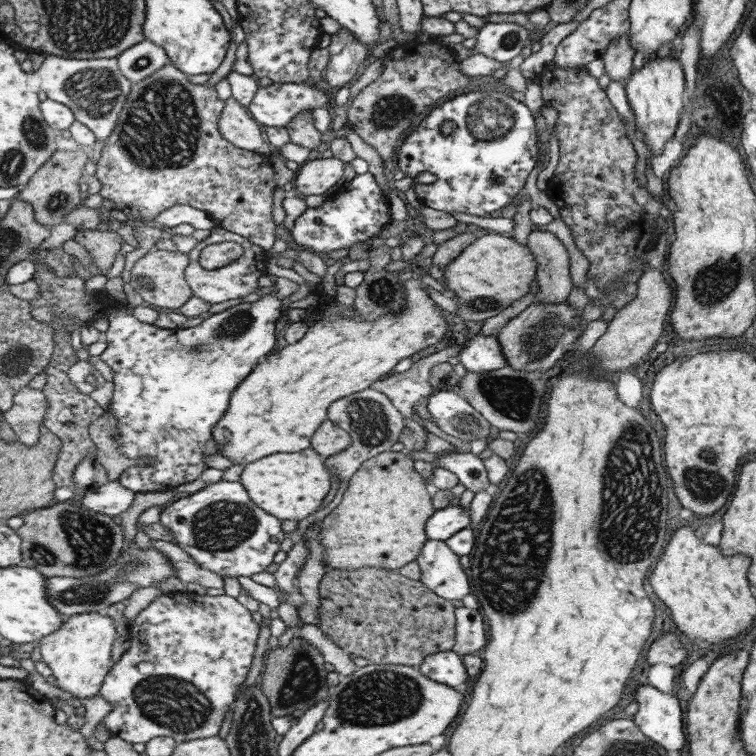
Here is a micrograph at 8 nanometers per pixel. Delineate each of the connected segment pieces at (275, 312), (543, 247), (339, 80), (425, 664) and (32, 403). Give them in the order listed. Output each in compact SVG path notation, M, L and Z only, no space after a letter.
M272 289L264 290L261 297L254 302L231 306L223 310L222 312L203 315L203 321L193 327L187 328L157 328L155 325L145 324L135 319L132 316L132 305L127 305L127 307L118 310L117 312L109 313L108 328L102 334L103 341L107 346L105 350L101 352L99 358L111 368L113 376L111 382L113 382L113 391L110 400L110 412L116 418L116 432L118 432L118 437L115 439L117 448L123 456L127 458L137 458L137 456L151 456L153 458L153 464L151 466L133 466L126 468L121 472L118 482L123 488L127 488L127 491L135 493L143 492L159 492L173 490L180 484L185 484L196 480L199 477L201 470L207 466L203 463L203 456L208 454L218 454L218 446L216 442L212 439L212 431L216 426L216 422L223 416L225 409L227 408L229 397L231 396L233 389L239 384L244 378L253 370L253 367L259 362L260 359L265 358L269 355L269 351L275 346L275 319L280 316L282 311L281 301L274 297Z
M531 230L526 246L535 263L538 291L534 303L562 303L572 288L569 275L569 257L562 252L560 241L545 230Z
M340 27L330 34L330 43L326 46L328 59L322 72L322 82L326 87L343 87L349 85L361 72L359 64L369 54L370 48L359 42L346 28Z
M451 650L424 656L416 667L427 679L445 684L450 688L465 683L468 677L461 662L461 656Z
M25 385L13 395L12 405L3 412L2 418L9 424L19 443L33 446L39 438L46 408L42 391Z

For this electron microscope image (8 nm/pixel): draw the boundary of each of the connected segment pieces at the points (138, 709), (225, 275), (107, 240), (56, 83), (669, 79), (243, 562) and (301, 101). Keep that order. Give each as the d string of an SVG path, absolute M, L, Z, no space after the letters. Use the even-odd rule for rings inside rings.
M162 592L159 596L155 596L154 600L151 600L151 602L129 622L127 634L129 647L123 652L115 664L111 664L107 674L103 677L99 696L101 696L103 700L107 700L109 704L113 704L113 709L103 717L100 724L106 731L110 732L111 737L126 740L126 742L129 742L131 745L149 742L149 739L155 737L172 738L177 743L183 743L188 740L217 735L222 719L225 713L229 711L229 705L234 702L238 694L239 686L245 681L245 675L247 674L249 666L251 666L251 660L253 660L251 656L253 656L257 632L259 632L259 625L251 619L250 612L231 596L197 595L193 592L174 594Z
M212 227L209 231L209 236L201 240L198 244L188 253L188 264L184 271L185 283L189 286L193 296L198 299L204 300L206 303L217 304L217 302L225 302L232 298L241 298L247 296L251 292L259 290L257 279L265 274L266 265L268 264L269 256L266 251L261 249L258 245L251 244L245 238L232 234L231 232L222 230L218 227ZM223 241L235 241L242 248L241 256L232 260L227 264L214 270L204 270L198 262L198 254L208 245L220 244Z
M80 230L75 232L74 240L91 256L92 263L97 268L97 275L105 276L115 261L115 254L125 243L117 234L99 230Z
M46 55L35 74L39 76L39 90L43 90L47 99L68 106L74 120L84 124L93 133L98 148L114 130L118 114L130 91L131 82L117 68L115 57L77 60Z
M670 55L647 59L639 70L632 70L624 83L626 97L633 111L633 126L644 136L643 142L655 158L661 154L663 145L671 138L681 110L683 96L683 73L679 61Z
M220 480L208 484L205 488L191 494L178 495L175 500L160 510L158 523L169 531L172 543L188 554L199 568L210 570L221 577L251 576L266 570L272 563L273 554L279 550L279 543L284 539L279 525L281 521L268 512L261 510L248 496L239 482Z
M271 83L258 87L245 107L260 126L285 127L295 114L314 108L326 108L324 88L303 83Z

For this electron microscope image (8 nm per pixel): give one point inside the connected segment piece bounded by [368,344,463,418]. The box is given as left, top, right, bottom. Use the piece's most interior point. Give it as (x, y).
(403, 389)

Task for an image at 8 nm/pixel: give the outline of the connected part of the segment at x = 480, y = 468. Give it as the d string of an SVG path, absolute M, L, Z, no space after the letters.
M450 451L448 454L437 453L433 466L443 467L452 472L458 478L458 484L471 492L491 491L491 484L487 481L484 463L477 455L467 453L456 453Z

